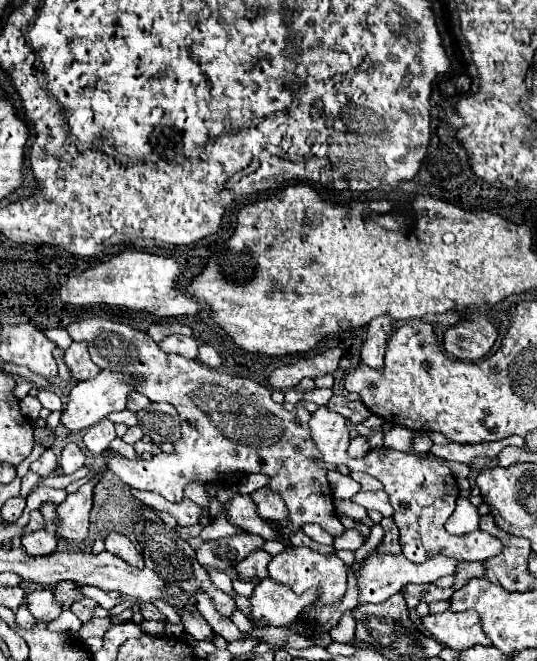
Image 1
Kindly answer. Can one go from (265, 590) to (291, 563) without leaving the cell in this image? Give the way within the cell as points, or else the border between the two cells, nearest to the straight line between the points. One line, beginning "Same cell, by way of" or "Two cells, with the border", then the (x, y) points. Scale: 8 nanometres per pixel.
Two cells, with the border (267, 578), (272, 579), (274, 583), (279, 583), (281, 586), (289, 587), (289, 590), (292, 590), (296, 595), (300, 595)

